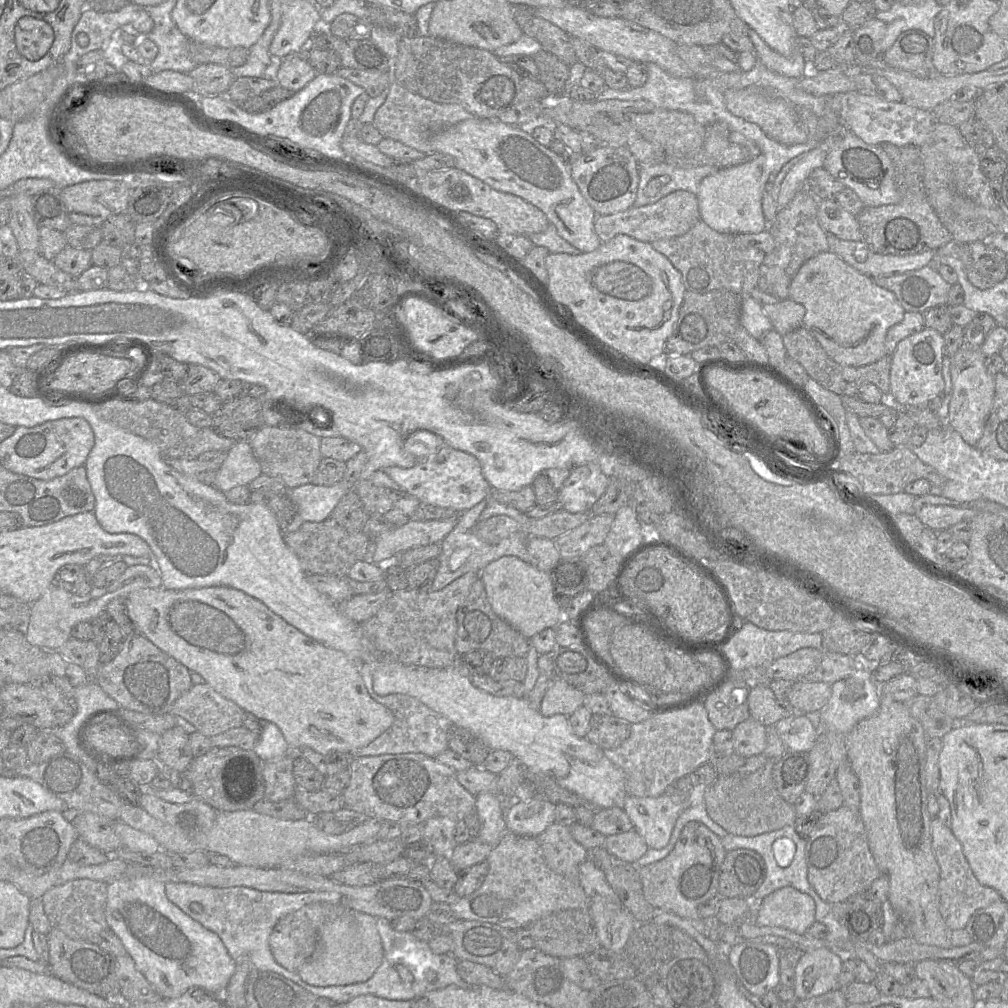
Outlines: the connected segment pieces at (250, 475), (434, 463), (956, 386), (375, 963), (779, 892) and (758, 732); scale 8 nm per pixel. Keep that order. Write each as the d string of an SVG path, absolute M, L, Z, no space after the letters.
M236 441L217 470L214 486L225 493L236 486L248 486L262 474L249 441Z
M415 433L409 434L404 439L404 447L407 453L417 457L417 464L414 467L391 466L380 470L385 470L393 481L415 496L421 504L438 506L462 513L473 508L491 494L492 488L484 478L480 463L475 456L454 449L442 442L442 451L445 454L439 454L435 457L436 449L434 448L424 453L424 451L418 451L416 446L408 446L408 443L413 440L418 440L415 438Z
M959 349L951 358L952 398L949 404L949 425L966 443L976 446L982 437L995 394L995 378L985 366L980 349Z
M347 911L323 925L314 953L299 967L297 974L302 981L312 986L343 986L367 981L382 961L383 947L376 927L376 918Z
M794 887L777 889L757 904L755 923L760 926L780 927L806 934L815 921L813 898Z
M750 717L735 726L732 741L733 752L740 756L761 754L766 747L766 727Z

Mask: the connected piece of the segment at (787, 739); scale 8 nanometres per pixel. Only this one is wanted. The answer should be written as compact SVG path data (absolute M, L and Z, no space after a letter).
M804 713L783 718L774 726L786 749L798 752L809 752L820 733Z

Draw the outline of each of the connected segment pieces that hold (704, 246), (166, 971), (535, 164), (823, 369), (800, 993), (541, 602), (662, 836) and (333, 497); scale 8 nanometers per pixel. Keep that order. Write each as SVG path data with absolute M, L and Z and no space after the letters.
M699 220L685 234L651 243L652 247L665 255L681 273L686 291L706 293L715 289L726 289L743 297L758 287L759 268L766 255L763 251L742 246L735 235L719 233Z
M124 876L108 882L105 916L109 929L121 940L127 955L133 959L136 968L161 998L177 998L191 987L200 987L213 994L222 993L235 972L235 961L218 935L190 918L168 900L164 887L163 882L149 876Z
M474 117L434 134L430 138L430 146L433 152L452 156L456 168L483 181L493 189L519 196L537 206L546 214L550 224L556 227L558 234L581 252L592 252L601 245L594 228L597 213L581 194L572 178L569 165L519 126L508 125L498 119Z
M802 326L783 335L783 343L788 357L800 363L809 377L824 388L840 396L857 395L860 386L863 383L870 382L876 385L885 397L889 396L891 354L887 354L878 361L865 366L840 365L828 356L813 335Z
M827 947L805 952L795 967L793 990L799 1000L825 994L838 985L841 958Z
M503 556L490 562L479 577L493 612L527 639L547 628L556 628L564 619L549 572L540 571L516 556Z
M663 793L655 797L626 795L622 808L647 846L659 850L668 844L677 818L695 797L697 793L690 793L689 796L668 796Z
M340 481L332 486L305 484L289 490L297 513L306 522L322 522L331 517L337 503L350 491Z

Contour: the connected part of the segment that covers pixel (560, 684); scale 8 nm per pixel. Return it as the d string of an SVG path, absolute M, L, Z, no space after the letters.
M555 678L547 688L539 712L543 716L563 714L570 716L583 705L585 694L564 679Z

